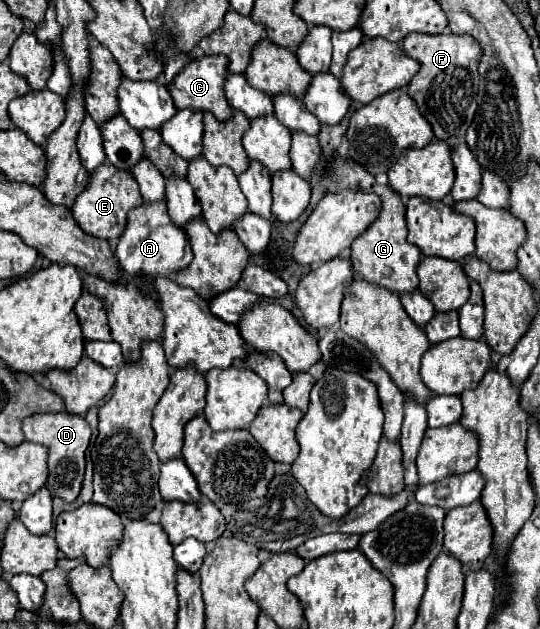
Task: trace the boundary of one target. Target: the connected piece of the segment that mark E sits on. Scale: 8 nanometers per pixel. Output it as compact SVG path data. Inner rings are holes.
M104 163L100 165L100 169L96 169L96 173L90 173L88 187L76 197L70 211L76 223L80 225L80 229L84 229L84 233L100 239L118 239L120 233L124 231L128 211L138 207L140 203L142 203L142 197L134 177L128 171Z

